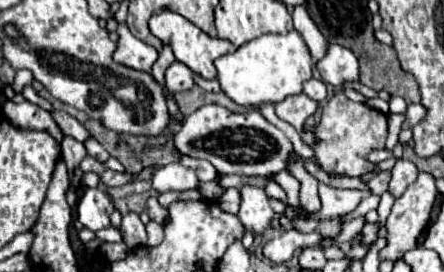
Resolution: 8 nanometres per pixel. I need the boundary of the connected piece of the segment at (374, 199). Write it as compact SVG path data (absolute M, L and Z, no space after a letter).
M370 195L368 198L362 200L354 211L343 216L343 223L349 222L355 218L365 217L365 215L369 211L376 210L379 205L380 199L380 196Z

